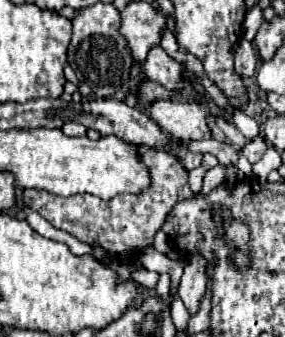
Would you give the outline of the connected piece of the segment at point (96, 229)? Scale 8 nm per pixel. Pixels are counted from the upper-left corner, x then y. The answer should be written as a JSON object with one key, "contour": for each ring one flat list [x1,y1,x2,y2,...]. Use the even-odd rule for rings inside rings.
{"contour":[[147,150,141,156,141,162,149,170,151,184,147,190,139,194,119,194,111,198,109,202,103,202,97,196,79,194,79,196,63,198,63,196,49,194,45,190,31,188,23,192,23,202,27,202,35,212,39,212,55,228,69,232,71,236,75,236,77,240,89,246,101,246,107,254,123,256,129,264,131,258,135,260,139,252,143,252,147,246,153,244,157,230,163,226,165,216,175,206,175,202,193,198,193,190,189,188,189,182,187,182,187,172,181,168,175,156,167,152]]}

